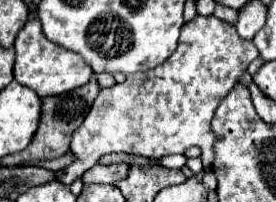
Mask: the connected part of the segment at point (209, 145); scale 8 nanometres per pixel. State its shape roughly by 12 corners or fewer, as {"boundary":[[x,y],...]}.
{"boundary":[[215,16],[159,68],[101,88],[71,186],[113,152],[215,158],[213,112],[255,56]]}

